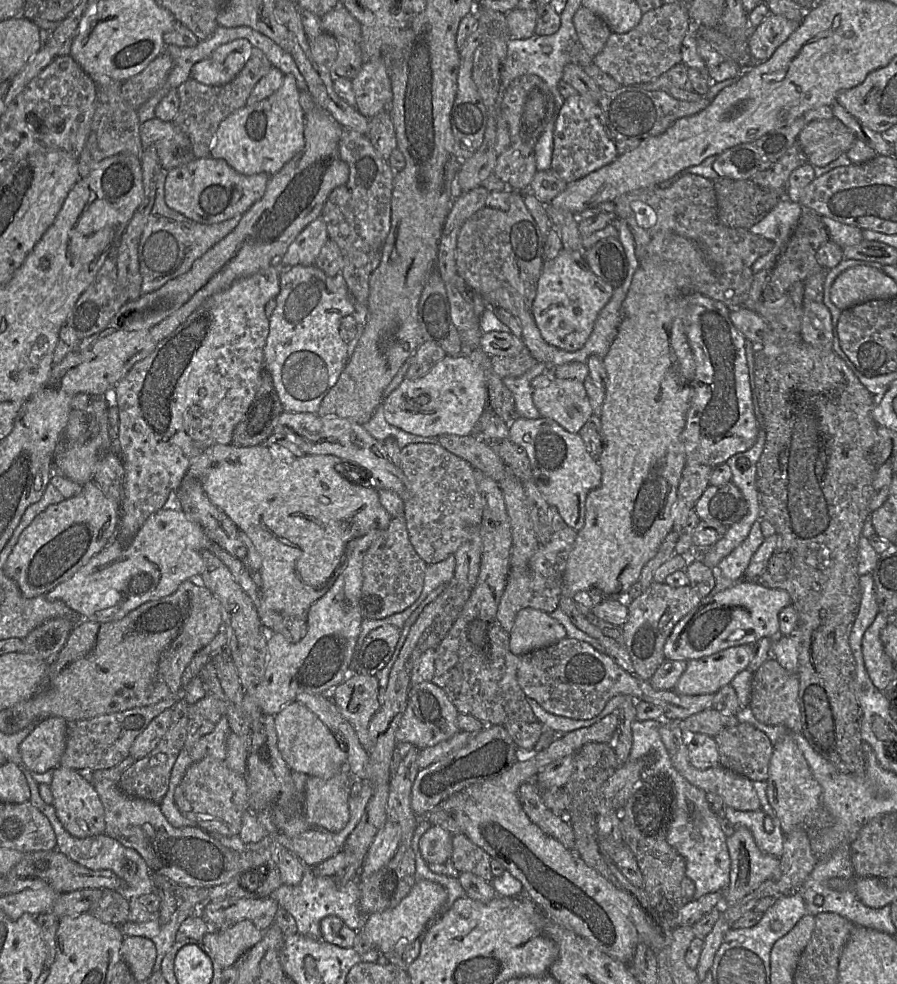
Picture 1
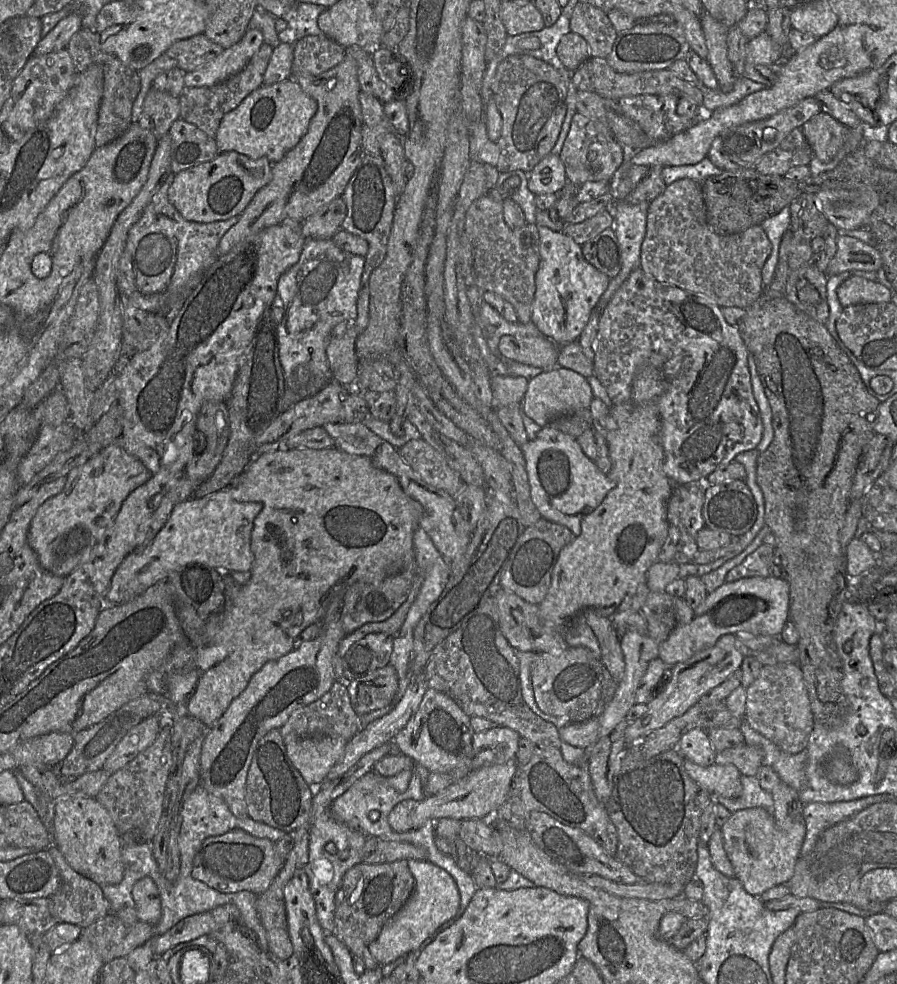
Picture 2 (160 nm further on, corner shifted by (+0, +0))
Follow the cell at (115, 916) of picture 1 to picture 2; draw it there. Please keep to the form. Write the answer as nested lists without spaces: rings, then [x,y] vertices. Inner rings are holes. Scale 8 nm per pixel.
[[[51,844],[48,847],[48,851],[53,858],[61,877],[60,887],[49,897],[50,912],[58,920],[58,923],[67,922],[85,928],[96,920],[109,914],[110,905],[104,896],[101,886],[75,871],[56,845]]]

